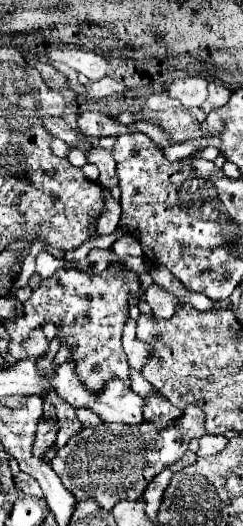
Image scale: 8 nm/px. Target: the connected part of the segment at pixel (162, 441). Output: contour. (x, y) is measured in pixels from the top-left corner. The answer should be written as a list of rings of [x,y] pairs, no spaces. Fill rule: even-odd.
[[[190,404],[182,418],[166,430],[154,430],[148,422],[130,426],[130,430],[122,424],[108,424],[112,430],[84,428],[70,438],[68,446],[58,450],[52,460],[52,470],[78,500],[96,500],[102,508],[112,510],[120,500],[140,500],[148,482],[164,468],[178,462],[186,454],[192,438],[202,438],[206,434],[204,420],[206,414],[196,404]]]

